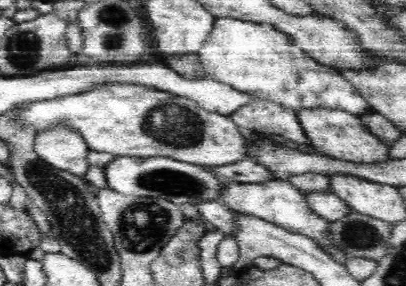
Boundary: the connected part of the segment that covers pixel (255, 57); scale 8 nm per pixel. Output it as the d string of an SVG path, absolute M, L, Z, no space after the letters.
M218 17L198 55L207 76L249 93L256 100L272 101L295 110L320 107L344 109L357 116L377 113L340 72L314 61L296 46L294 38L268 23Z

